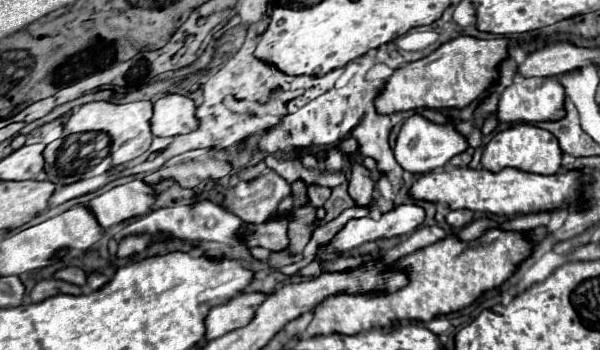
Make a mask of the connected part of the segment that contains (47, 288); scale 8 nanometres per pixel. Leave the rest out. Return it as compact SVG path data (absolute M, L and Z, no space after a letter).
M43 279L39 281L33 291L29 293L33 303L41 303L41 299L49 299L49 295L59 295L59 293L67 293L67 295L81 295L81 287L67 283L67 281L59 281L59 279Z

